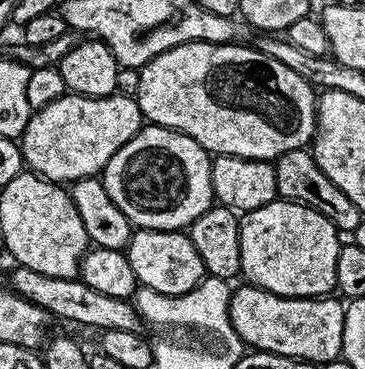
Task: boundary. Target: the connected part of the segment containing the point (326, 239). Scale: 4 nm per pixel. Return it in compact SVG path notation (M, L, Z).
M279 198L268 206L245 213L238 229L241 275L246 276L249 283L277 296L321 298L337 289L336 258L343 241L338 229L324 218L324 214L316 214L316 210L308 206Z

